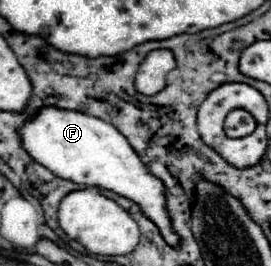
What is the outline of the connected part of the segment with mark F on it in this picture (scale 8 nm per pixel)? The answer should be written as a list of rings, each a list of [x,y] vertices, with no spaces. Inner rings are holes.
[[[47,105],[21,125],[19,139],[23,149],[37,163],[47,167],[57,177],[81,183],[85,187],[111,189],[113,193],[135,201],[141,211],[161,229],[165,241],[169,245],[177,245],[179,239],[169,225],[169,215],[165,209],[163,183],[149,173],[129,141],[111,123],[81,111],[61,111]]]

